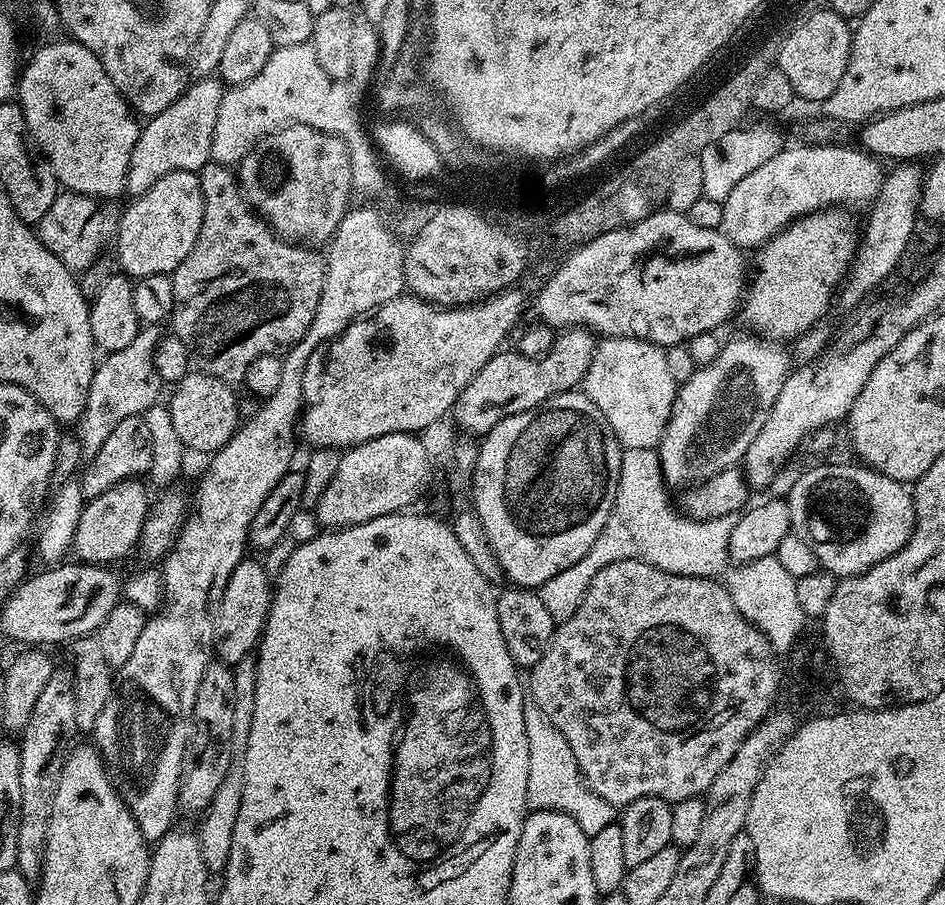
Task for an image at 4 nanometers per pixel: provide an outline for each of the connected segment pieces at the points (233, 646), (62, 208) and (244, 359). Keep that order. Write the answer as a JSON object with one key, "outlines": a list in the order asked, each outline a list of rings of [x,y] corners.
{"outlines":[[[[245,558],[240,561],[234,574],[230,574],[230,582],[226,582],[222,602],[216,611],[214,652],[223,664],[235,666],[242,658],[257,651],[260,638],[264,634],[264,623],[268,621],[273,591],[270,573],[261,561],[259,564],[256,560]]],[[[61,191],[54,206],[35,225],[34,231],[41,242],[66,265],[73,274],[81,274],[102,255],[104,244],[104,216],[100,213],[101,201],[84,193]]],[[[209,162],[198,175],[204,199],[202,230],[198,230],[194,250],[170,274],[173,284],[170,332],[186,346],[199,371],[236,386],[243,381],[254,358],[283,353],[310,330],[310,322],[314,322],[318,310],[318,298],[322,298],[326,256],[315,247],[279,239],[264,217],[249,206],[240,190],[237,173],[229,165]]]]}

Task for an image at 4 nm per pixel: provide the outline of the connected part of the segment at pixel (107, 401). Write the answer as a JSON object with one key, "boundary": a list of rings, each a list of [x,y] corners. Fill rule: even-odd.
{"boundary":[[[148,324],[141,327],[140,333],[130,342],[130,346],[117,352],[107,353],[97,363],[96,373],[90,382],[90,394],[86,398],[84,413],[78,421],[78,439],[82,445],[85,461],[92,460],[102,442],[110,438],[110,433],[126,418],[143,416],[144,412],[161,399],[162,382],[156,369],[156,347],[162,335],[160,324]]]}

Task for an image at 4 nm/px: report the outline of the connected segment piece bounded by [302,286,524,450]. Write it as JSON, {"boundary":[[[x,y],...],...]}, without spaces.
{"boundary":[[[513,286],[505,288],[504,291],[489,296],[486,300],[481,300],[478,304],[466,304],[458,308],[445,308],[435,304],[429,304],[427,300],[421,300],[418,296],[411,294],[401,294],[395,296],[390,302],[381,304],[371,314],[362,316],[352,323],[341,336],[337,336],[331,341],[328,352],[328,361],[324,364],[324,377],[320,380],[320,393],[316,396],[316,401],[307,405],[302,416],[302,436],[312,443],[313,449],[334,448],[337,450],[347,450],[361,444],[370,442],[374,438],[382,438],[382,434],[398,434],[399,432],[410,432],[413,434],[423,433],[423,428],[428,428],[431,424],[436,424],[444,415],[451,413],[456,406],[456,400],[466,390],[466,386],[490,362],[490,358],[496,355],[505,347],[504,339],[512,332],[512,327],[520,320],[520,315],[524,312],[524,296],[519,292],[519,287]]]}

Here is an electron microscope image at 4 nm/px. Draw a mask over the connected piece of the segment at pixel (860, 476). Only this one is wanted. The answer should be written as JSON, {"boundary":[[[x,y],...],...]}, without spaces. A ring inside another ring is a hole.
{"boundary":[[[860,462],[852,464],[820,464],[809,472],[804,472],[792,484],[786,493],[792,532],[810,550],[814,550],[816,563],[825,572],[837,578],[860,576],[878,562],[890,558],[910,538],[916,525],[916,507],[912,501],[912,492],[901,481],[890,478],[881,472],[875,472]]]}

